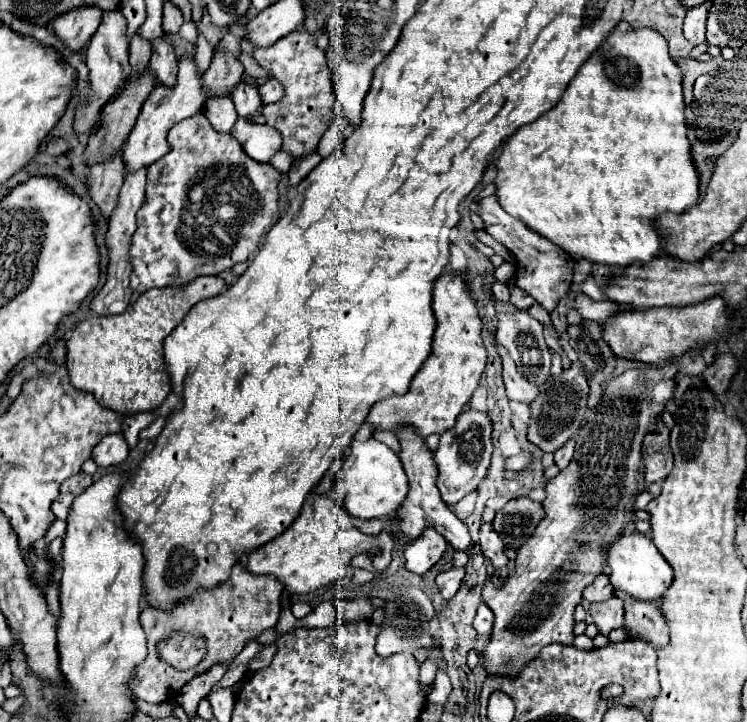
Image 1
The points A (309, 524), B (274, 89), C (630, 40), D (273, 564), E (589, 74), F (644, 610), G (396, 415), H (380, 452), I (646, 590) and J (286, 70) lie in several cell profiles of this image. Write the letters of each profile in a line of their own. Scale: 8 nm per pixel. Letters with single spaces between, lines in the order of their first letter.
A D
B
C E
F
G
H
I
J

